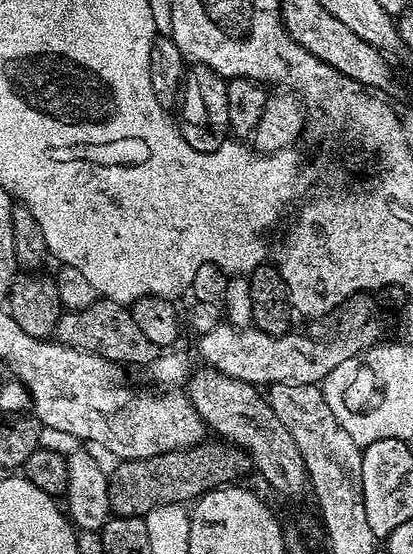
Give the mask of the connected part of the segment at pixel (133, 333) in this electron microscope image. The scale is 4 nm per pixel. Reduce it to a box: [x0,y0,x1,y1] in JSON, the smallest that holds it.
[55,299,159,367]

